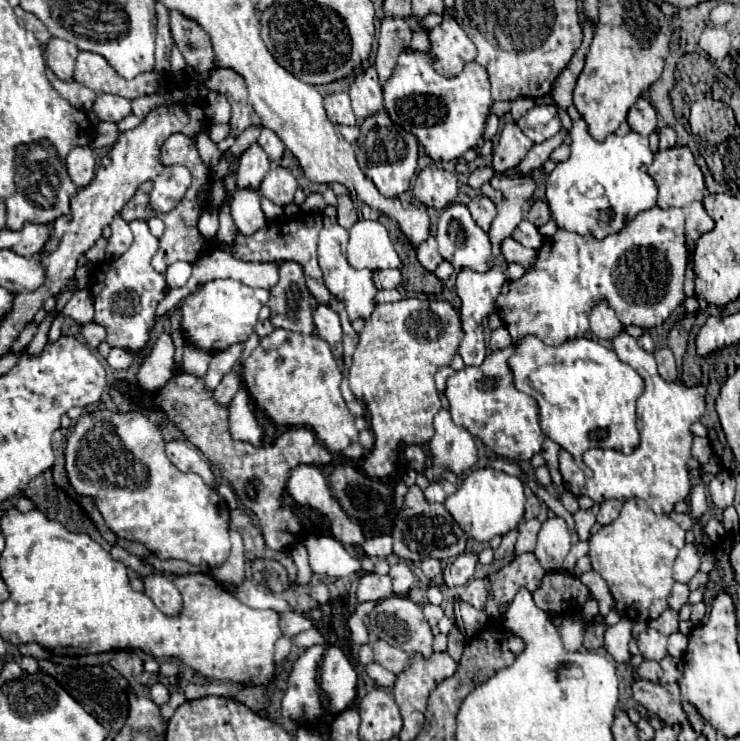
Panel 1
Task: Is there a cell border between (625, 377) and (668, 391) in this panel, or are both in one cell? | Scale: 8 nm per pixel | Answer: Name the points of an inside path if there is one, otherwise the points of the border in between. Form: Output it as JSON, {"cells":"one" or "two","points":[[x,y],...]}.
{"cells":"two","points":[[640,440],[640,433],[637,429],[636,402],[643,394],[645,388],[644,379],[630,364],[622,362],[610,345]]}

